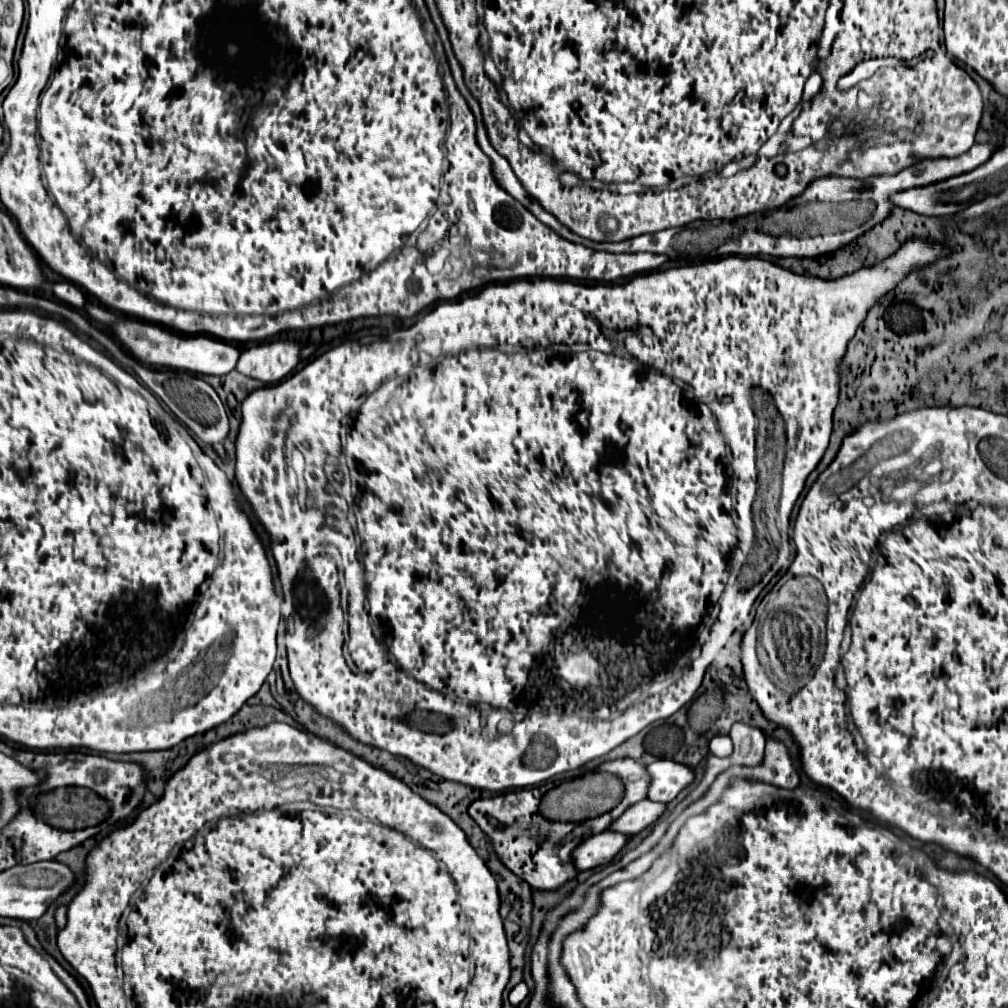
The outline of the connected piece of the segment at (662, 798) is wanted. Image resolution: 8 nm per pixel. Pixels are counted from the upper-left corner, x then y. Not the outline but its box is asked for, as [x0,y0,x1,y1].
[648,759,694,803]

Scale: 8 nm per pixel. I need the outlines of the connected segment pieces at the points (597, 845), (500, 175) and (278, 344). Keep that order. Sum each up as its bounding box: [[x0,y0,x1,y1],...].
[[576,831,630,871],[464,87,580,243],[236,341,300,383]]

